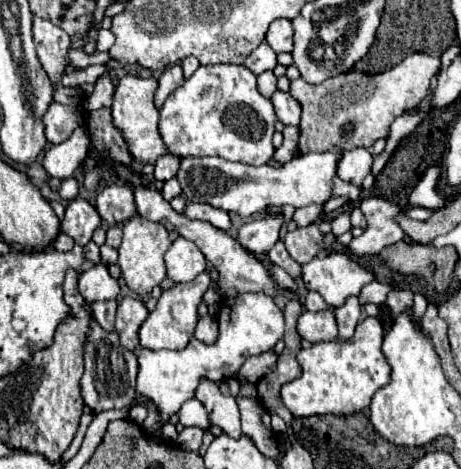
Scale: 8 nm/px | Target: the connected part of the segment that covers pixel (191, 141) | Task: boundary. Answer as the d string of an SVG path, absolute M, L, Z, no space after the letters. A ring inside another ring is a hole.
M209 64L199 66L197 72L187 78L171 96L165 100L161 108L159 134L167 146L167 150L179 158L201 158L201 156L219 156L231 162L245 164L267 164L275 152L273 148L273 132L275 132L275 108L269 98L265 98L257 90L257 76L243 64Z

